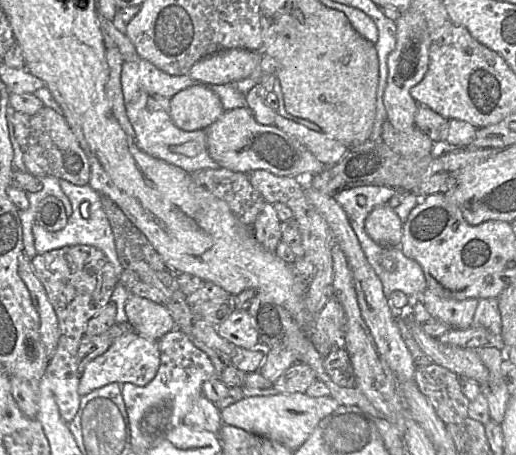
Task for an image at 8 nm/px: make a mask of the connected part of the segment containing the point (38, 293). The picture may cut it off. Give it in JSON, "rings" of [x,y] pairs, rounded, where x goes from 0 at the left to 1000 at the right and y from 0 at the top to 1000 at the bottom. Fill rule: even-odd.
{"rings":[[[43,556],[37,569],[35,604],[52,631],[62,666],[78,699],[78,743],[89,778],[99,785],[112,756],[114,716],[109,688],[95,664],[87,635],[66,602],[58,569]]]}

